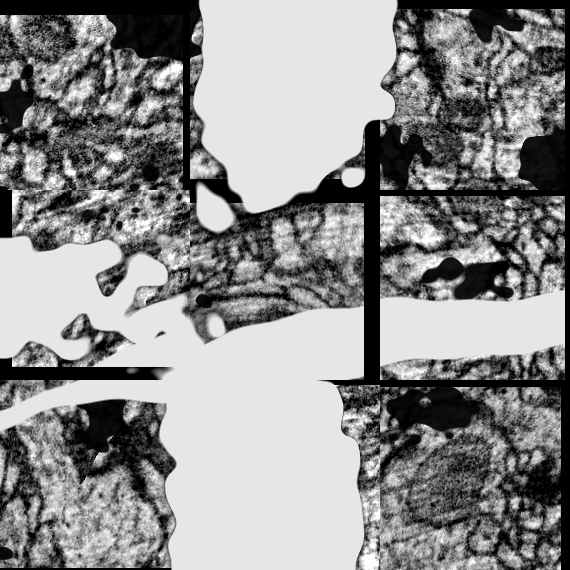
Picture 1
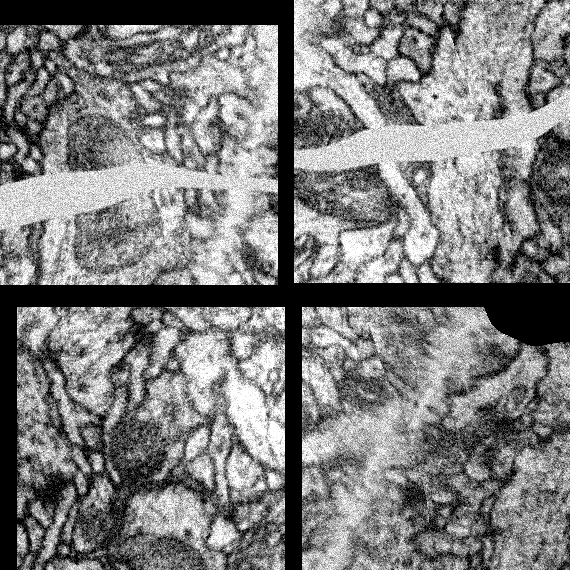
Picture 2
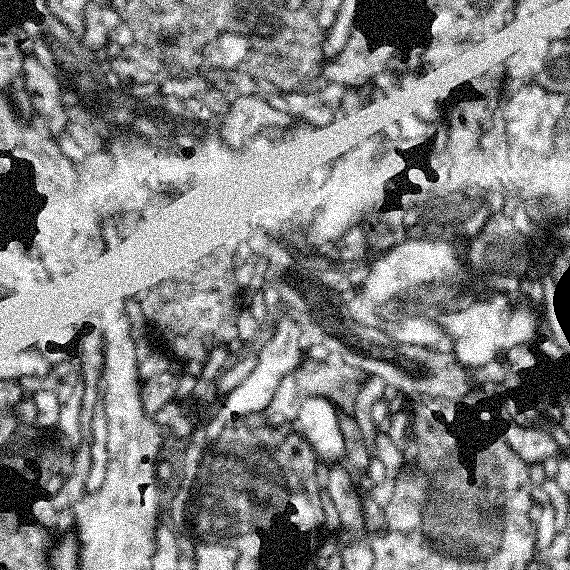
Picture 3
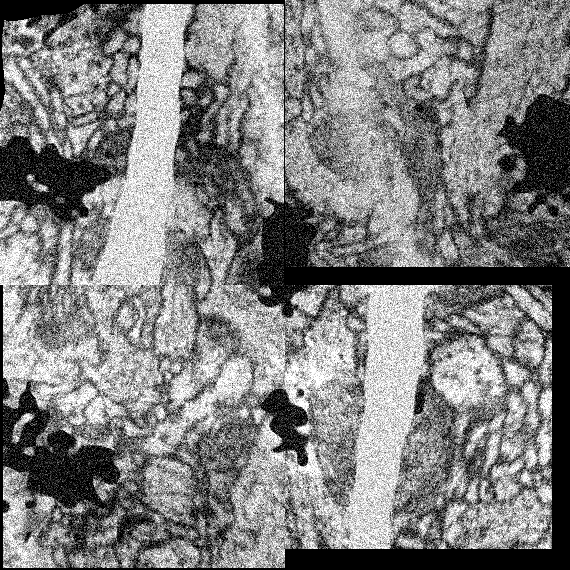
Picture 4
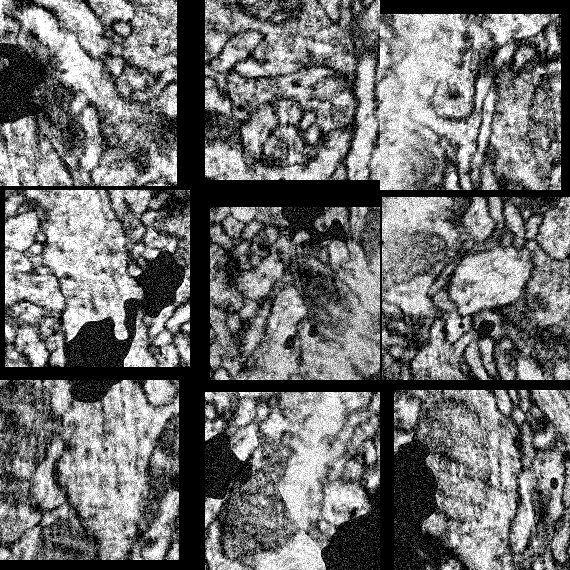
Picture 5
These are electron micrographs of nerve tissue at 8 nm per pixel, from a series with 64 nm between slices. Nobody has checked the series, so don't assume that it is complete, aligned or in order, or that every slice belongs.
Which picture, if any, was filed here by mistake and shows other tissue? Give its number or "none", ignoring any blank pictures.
none

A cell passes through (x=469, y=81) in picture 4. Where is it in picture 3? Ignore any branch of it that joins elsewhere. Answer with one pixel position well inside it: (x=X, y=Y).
(x=154, y=396)

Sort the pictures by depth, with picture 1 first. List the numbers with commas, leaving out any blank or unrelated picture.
1, 3, 2, 5, 4

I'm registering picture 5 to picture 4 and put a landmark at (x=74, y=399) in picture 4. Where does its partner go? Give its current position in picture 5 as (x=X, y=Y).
(x=247, y=83)

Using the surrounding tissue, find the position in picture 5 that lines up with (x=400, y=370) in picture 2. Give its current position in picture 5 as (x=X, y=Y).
(x=151, y=65)

